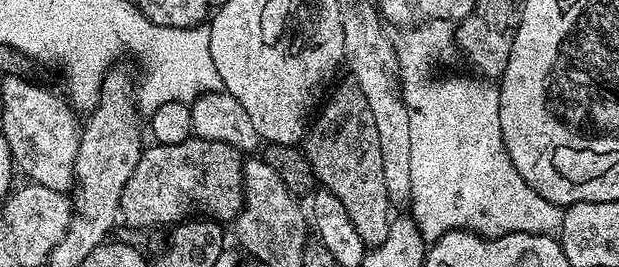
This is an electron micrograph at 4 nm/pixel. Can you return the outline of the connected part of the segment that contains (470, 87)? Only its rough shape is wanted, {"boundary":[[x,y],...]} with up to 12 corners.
{"boundary":[[454,27],[396,43],[411,136],[410,215],[447,231],[528,233],[504,203],[504,155],[491,82],[432,79]]}

